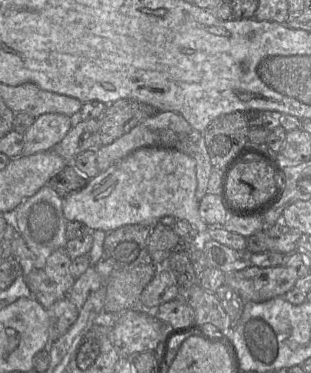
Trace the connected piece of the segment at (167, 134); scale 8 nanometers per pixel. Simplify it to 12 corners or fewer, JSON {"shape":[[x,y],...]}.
{"shape":[[157,112],[97,148],[104,172],[143,147],[176,149],[196,162],[196,199],[213,166],[203,134],[181,115]]}

